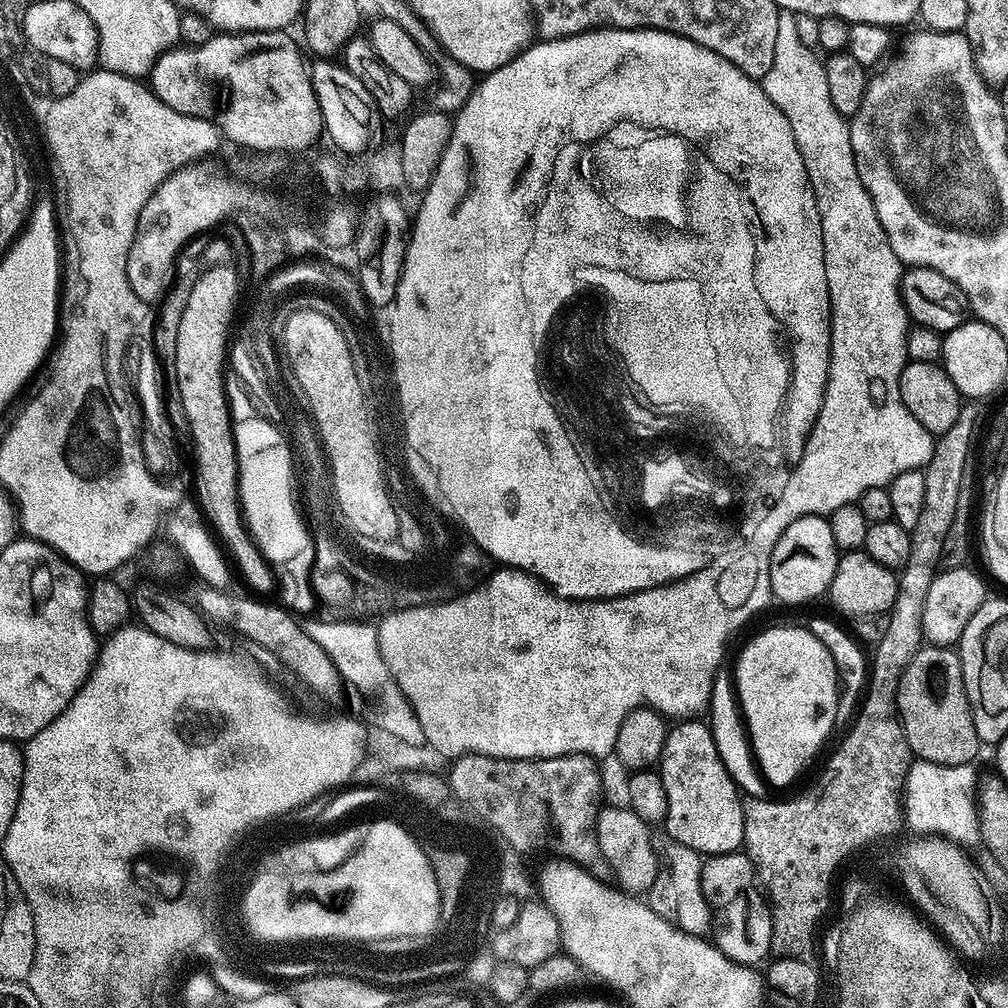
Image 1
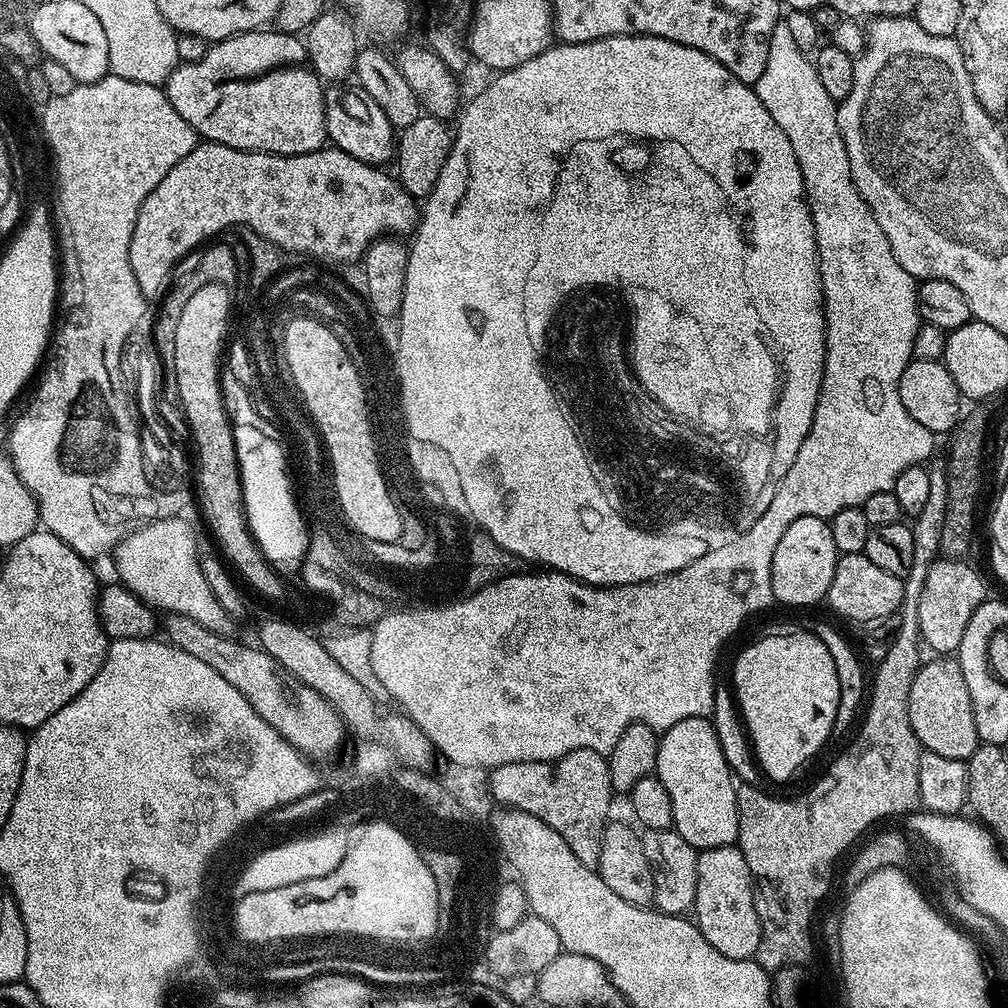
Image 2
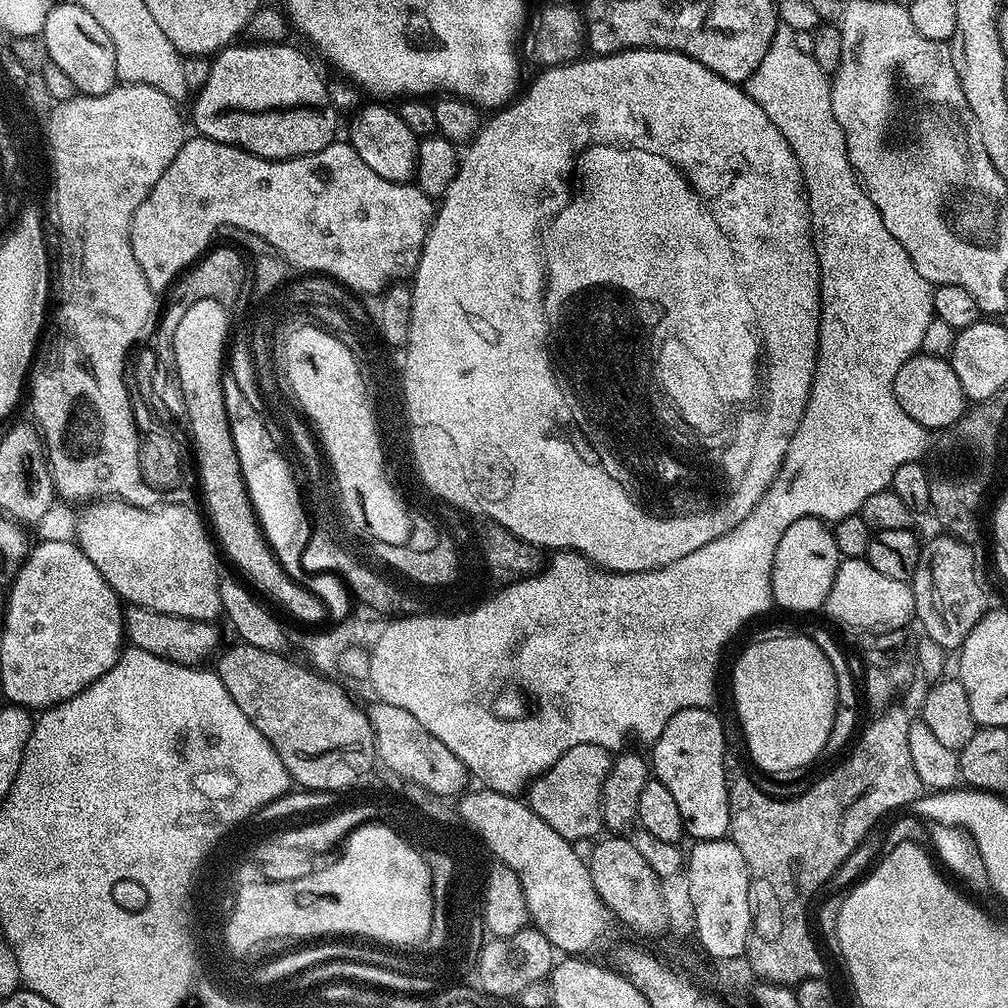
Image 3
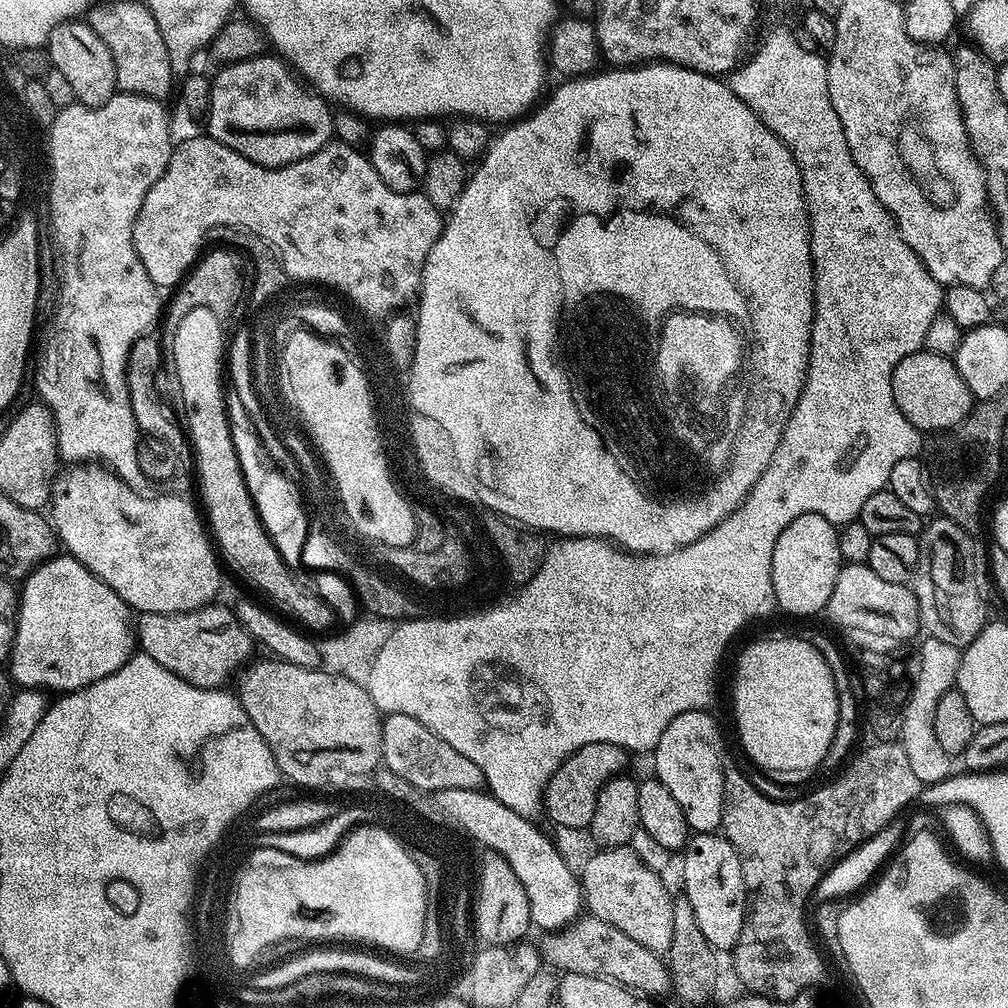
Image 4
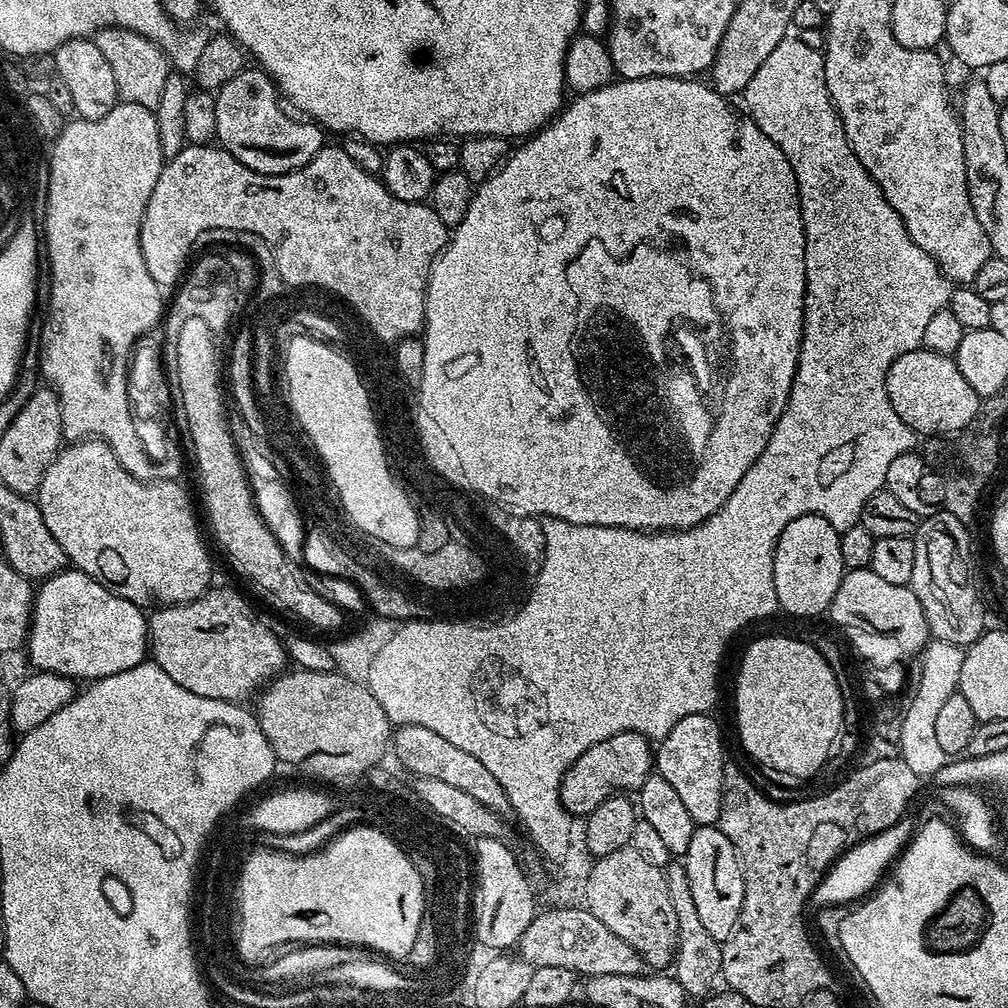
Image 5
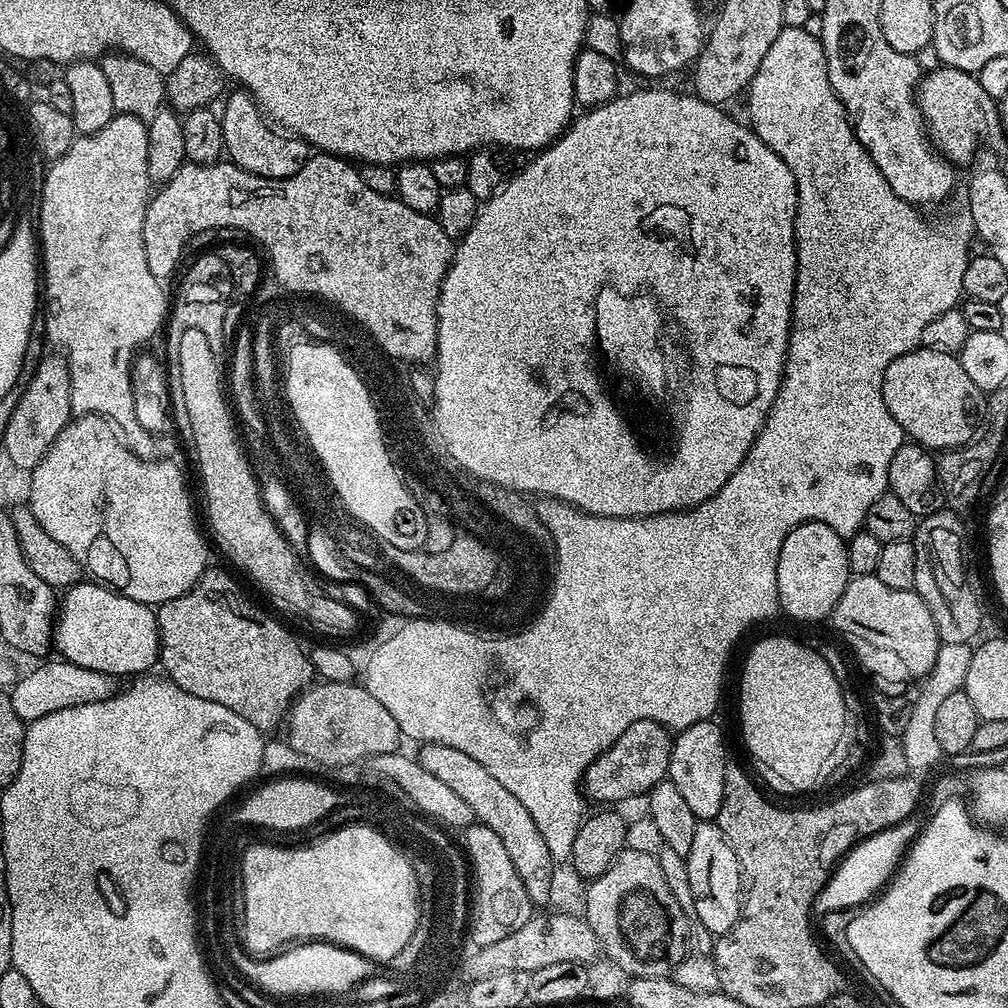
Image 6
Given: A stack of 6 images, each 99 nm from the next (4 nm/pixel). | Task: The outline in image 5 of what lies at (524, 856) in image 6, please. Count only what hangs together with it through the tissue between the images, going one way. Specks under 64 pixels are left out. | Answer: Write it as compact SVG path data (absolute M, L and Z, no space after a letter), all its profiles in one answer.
M413 724L399 725L394 732L394 752L395 748L398 764L413 777L438 778L450 786L458 786L458 790L470 794L475 801L486 806L486 810L497 814L509 811L506 790L502 790L498 778L494 778L494 774L490 774L490 770L486 770L485 764L478 762L478 758L473 758L467 750L446 742L446 738L434 734L434 730Z

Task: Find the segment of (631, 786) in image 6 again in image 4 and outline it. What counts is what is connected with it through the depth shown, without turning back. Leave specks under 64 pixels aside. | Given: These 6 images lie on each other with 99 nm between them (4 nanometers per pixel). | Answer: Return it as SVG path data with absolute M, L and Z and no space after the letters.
M590 742L590 746L582 746L550 778L544 788L542 801L543 811L553 820L555 827L576 827L587 829L594 818L594 806L598 806L598 794L602 786L612 776L619 776L630 759L629 753L623 748L614 746L610 742Z

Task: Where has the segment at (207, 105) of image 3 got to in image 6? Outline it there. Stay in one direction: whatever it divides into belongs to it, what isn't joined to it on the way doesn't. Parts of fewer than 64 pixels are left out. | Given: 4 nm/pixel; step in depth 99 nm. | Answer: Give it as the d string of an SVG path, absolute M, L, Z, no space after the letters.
M243 90L235 91L227 93L223 101L224 112L219 113L227 159L250 174L258 174L271 180L281 180L298 174L298 170L302 170L302 166L306 166L308 161L309 144L295 134L285 134L277 130L266 119L265 113L250 93Z

